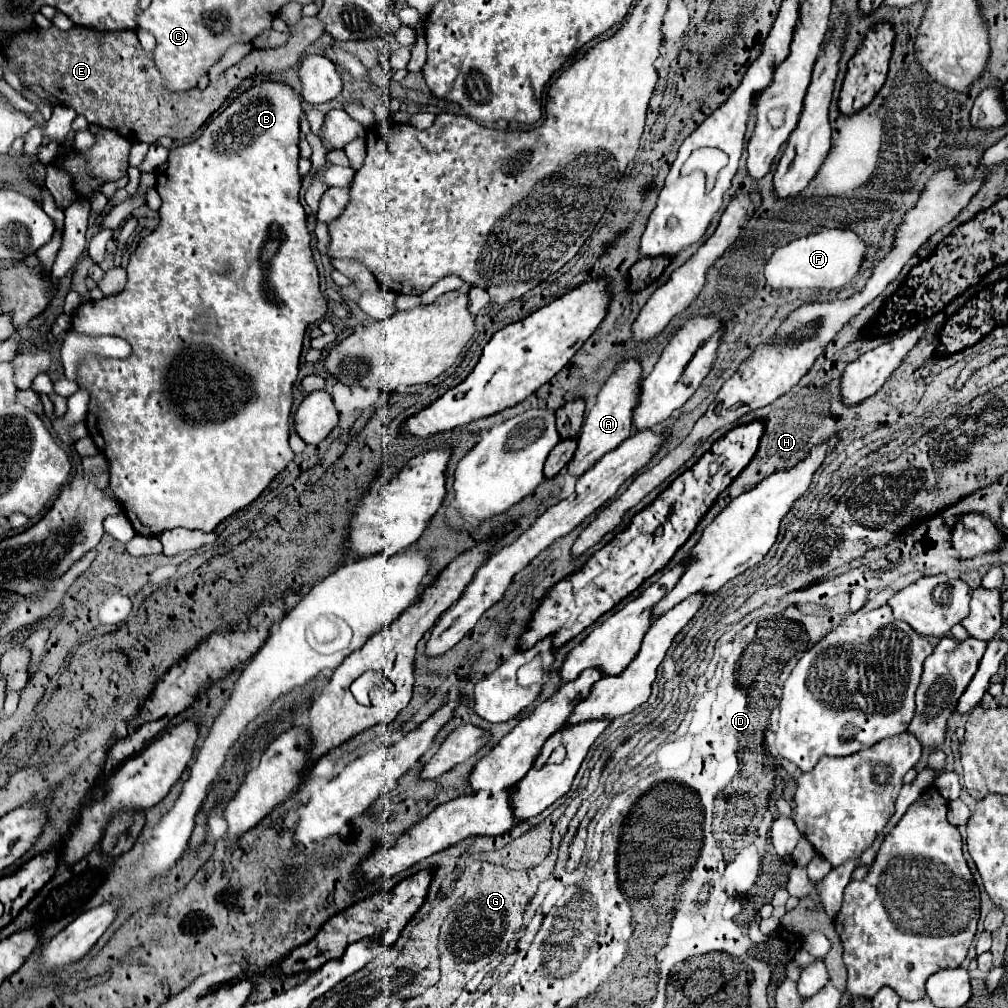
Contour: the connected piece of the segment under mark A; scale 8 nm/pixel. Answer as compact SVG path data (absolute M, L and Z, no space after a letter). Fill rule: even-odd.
M626 359L622 361L616 371L606 379L606 383L602 385L598 397L596 397L596 405L590 409L582 429L580 429L580 437L578 437L578 449L574 459L568 463L568 471L570 475L580 477L586 469L590 469L602 455L606 455L608 451L616 449L624 439L630 437L630 425L632 425L632 413L634 407L640 401L640 385L642 385L642 367L638 359Z

